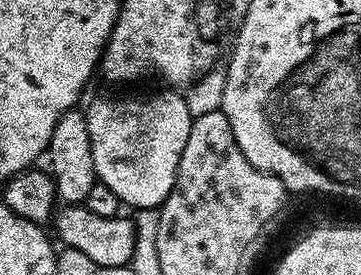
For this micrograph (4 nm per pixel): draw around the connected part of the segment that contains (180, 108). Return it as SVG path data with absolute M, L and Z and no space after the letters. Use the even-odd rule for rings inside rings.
M169 88L162 90L162 94L133 98L130 102L101 98L84 111L96 181L107 184L122 204L137 210L156 211L172 193L194 119L180 93Z

